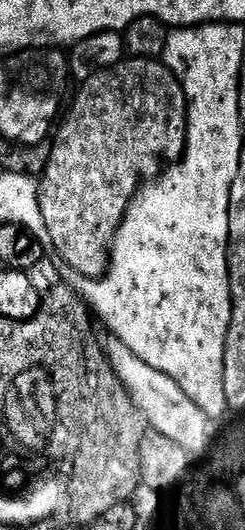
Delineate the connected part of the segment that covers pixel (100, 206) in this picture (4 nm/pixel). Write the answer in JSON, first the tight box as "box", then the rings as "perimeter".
{"box":[37,57,189,279],"perimeter":[[[145,57],[119,61],[113,67],[93,74],[78,88],[79,94],[67,118],[65,113],[54,130],[55,146],[49,149],[47,166],[37,181],[39,206],[47,228],[46,240],[49,245],[51,241],[60,259],[72,269],[72,274],[98,279],[107,271],[111,240],[115,238],[131,200],[144,182],[160,172],[167,156],[175,159],[182,154],[187,140],[189,102],[179,78],[162,60]]]}

